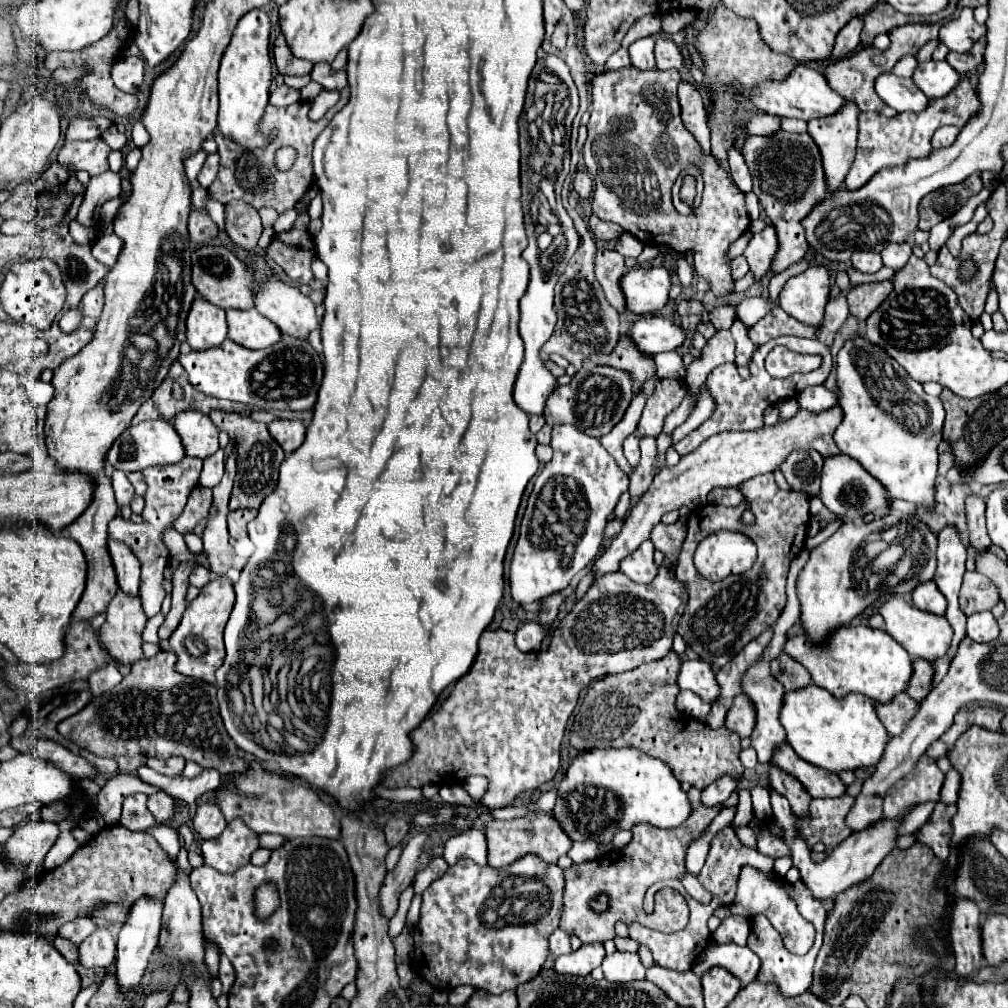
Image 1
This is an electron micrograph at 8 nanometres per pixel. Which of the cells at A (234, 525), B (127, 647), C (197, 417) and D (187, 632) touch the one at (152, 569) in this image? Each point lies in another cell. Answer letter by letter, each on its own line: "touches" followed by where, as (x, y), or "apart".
A: apart
B: touches (142, 608)
C: touches (194, 456)
D: apart

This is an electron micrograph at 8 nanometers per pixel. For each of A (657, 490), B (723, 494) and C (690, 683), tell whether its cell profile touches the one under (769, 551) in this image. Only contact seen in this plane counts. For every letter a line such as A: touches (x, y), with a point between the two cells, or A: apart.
A: touches (755, 476)
B: touches (739, 503)
C: touches (705, 661)

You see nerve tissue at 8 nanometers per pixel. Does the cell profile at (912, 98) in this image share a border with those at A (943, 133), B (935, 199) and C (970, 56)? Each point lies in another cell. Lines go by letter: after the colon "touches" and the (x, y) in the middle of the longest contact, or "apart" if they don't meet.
A: apart
B: apart
C: apart

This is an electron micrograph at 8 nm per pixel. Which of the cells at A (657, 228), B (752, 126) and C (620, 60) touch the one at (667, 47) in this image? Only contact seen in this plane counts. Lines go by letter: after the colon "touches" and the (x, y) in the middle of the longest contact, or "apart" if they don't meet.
A: touches (666, 70)
B: apart
C: apart

